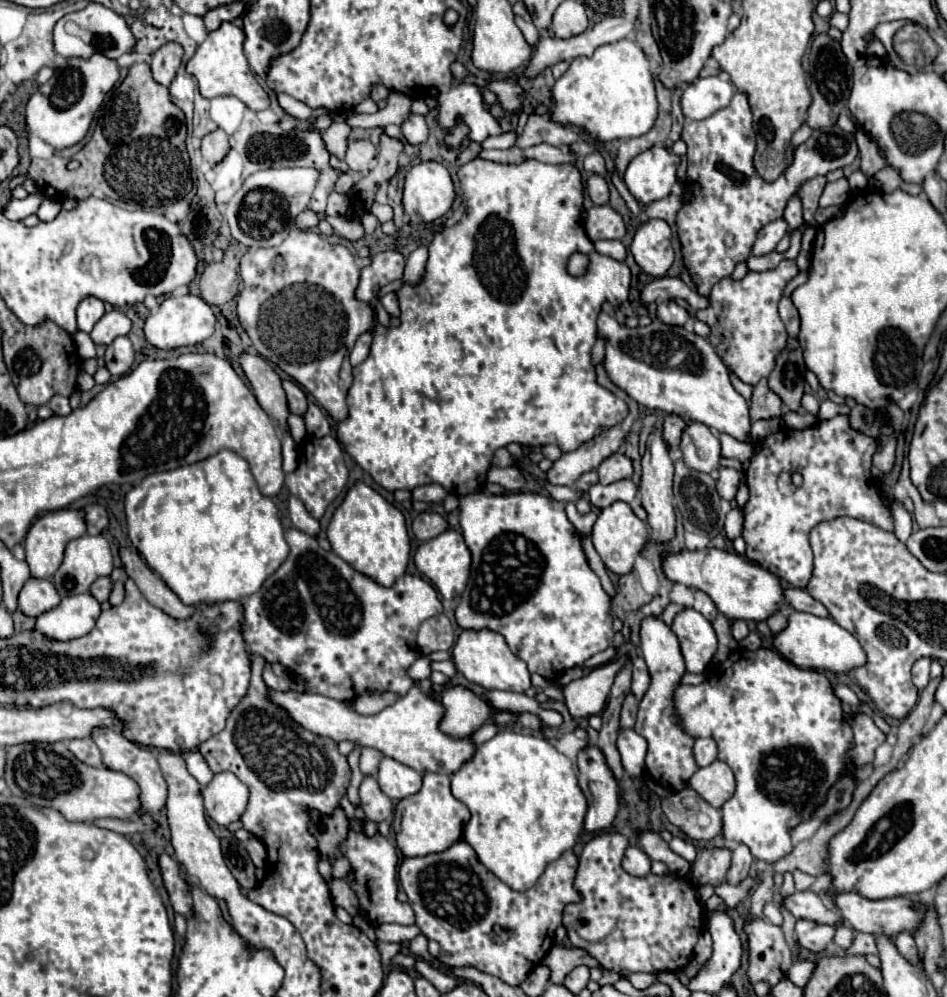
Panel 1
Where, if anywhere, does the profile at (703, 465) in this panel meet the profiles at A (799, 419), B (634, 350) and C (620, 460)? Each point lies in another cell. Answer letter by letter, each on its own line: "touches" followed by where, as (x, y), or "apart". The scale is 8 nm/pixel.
A: apart
B: touches (704, 424)
C: apart

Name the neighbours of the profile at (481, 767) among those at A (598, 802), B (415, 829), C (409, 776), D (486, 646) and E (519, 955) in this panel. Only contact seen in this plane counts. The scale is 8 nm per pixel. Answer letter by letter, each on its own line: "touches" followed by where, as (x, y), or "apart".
A: touches (584, 796)
B: touches (460, 802)
C: apart
D: apart
E: touches (502, 880)

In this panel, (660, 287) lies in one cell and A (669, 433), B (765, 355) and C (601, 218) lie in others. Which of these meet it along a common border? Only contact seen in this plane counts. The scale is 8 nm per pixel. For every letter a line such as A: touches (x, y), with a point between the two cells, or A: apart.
A: apart
B: touches (705, 306)
C: apart

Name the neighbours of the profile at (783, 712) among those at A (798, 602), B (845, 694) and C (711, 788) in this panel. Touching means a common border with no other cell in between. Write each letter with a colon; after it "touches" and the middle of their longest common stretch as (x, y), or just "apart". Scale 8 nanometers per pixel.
A: apart
B: touches (835, 694)
C: touches (734, 780)

